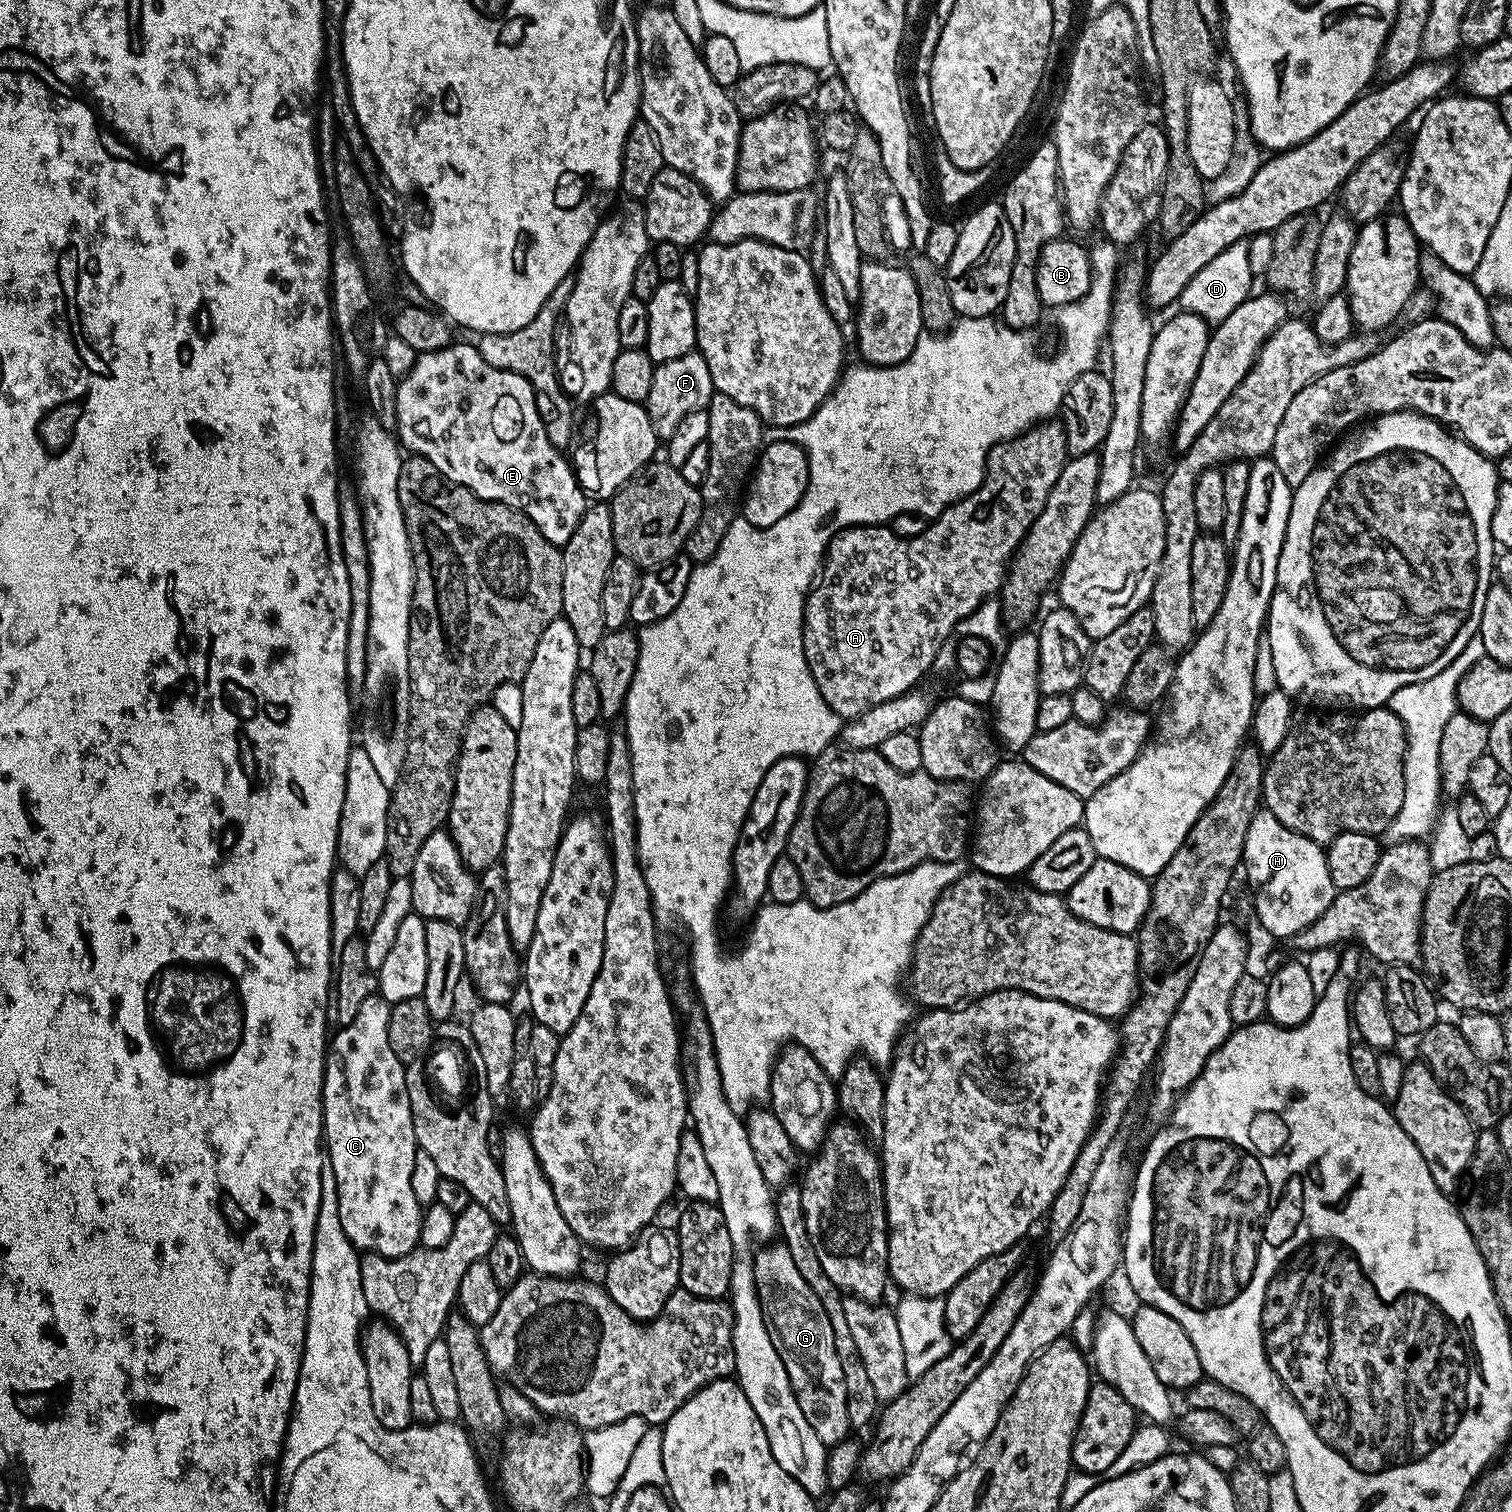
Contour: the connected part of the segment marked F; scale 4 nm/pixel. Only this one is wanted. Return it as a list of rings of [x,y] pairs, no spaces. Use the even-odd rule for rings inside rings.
[[[699,350],[682,354],[682,358],[670,358],[670,362],[656,365],[654,379],[650,381],[650,392],[644,399],[644,409],[650,418],[650,426],[654,426],[657,441],[667,442],[670,434],[678,430],[678,422],[686,414],[707,409],[712,400],[714,389],[710,378],[710,368],[706,366],[706,358],[702,358]]]

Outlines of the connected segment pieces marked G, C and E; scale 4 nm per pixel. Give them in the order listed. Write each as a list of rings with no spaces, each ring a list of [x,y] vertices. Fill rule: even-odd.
[[[772,1242],[761,1248],[764,1249],[750,1260],[754,1286],[770,1342],[774,1342],[778,1358],[782,1358],[782,1366],[786,1366],[798,1406],[802,1406],[806,1422],[810,1422],[814,1434],[818,1434],[826,1446],[849,1439],[846,1382],[842,1378],[838,1350],[834,1350],[834,1330],[830,1326],[830,1318],[826,1318],[826,1310],[822,1308],[822,1302],[818,1302],[818,1294],[814,1294],[806,1278],[798,1274],[798,1266],[794,1266],[794,1258],[790,1258],[790,1250],[786,1250],[784,1243]]]
[[[378,994],[366,998],[354,1014],[354,1022],[343,1025],[339,1029],[340,1033],[331,1037],[328,1050],[324,1058],[324,1134],[323,1143],[326,1145],[326,1160],[332,1165],[334,1170],[334,1182],[338,1186],[338,1218],[342,1218],[342,1230],[346,1230],[346,1238],[361,1253],[377,1252],[379,1256],[409,1256],[415,1252],[420,1243],[420,1218],[422,1206],[418,1198],[414,1198],[414,1189],[410,1187],[410,1174],[414,1174],[414,1158],[418,1151],[416,1139],[414,1138],[414,1122],[412,1121],[412,1111],[410,1110],[410,1098],[406,1094],[406,1078],[404,1077],[405,1064],[390,1050],[390,1038],[388,1037],[388,1027],[390,1026],[390,1010],[392,1005],[387,1004]]]
[[[453,342],[447,348],[439,348],[433,352],[421,352],[417,355],[413,368],[406,375],[399,378],[396,386],[396,426],[394,435],[409,453],[429,460],[445,480],[449,480],[452,484],[461,484],[474,494],[478,494],[483,500],[495,500],[497,504],[505,504],[522,514],[526,514],[530,518],[530,522],[534,522],[534,526],[538,526],[540,533],[550,543],[563,546],[566,542],[570,542],[570,534],[574,534],[574,530],[578,528],[578,522],[582,518],[586,507],[586,497],[580,488],[580,483],[576,481],[576,474],[569,457],[561,449],[555,448],[550,440],[546,438],[546,430],[542,418],[538,414],[536,395],[530,386],[530,382],[526,382],[526,378],[522,378],[522,374],[514,374],[510,370],[490,366],[490,362],[486,362],[486,358],[482,358],[480,349],[475,343],[459,344],[459,342]]]

